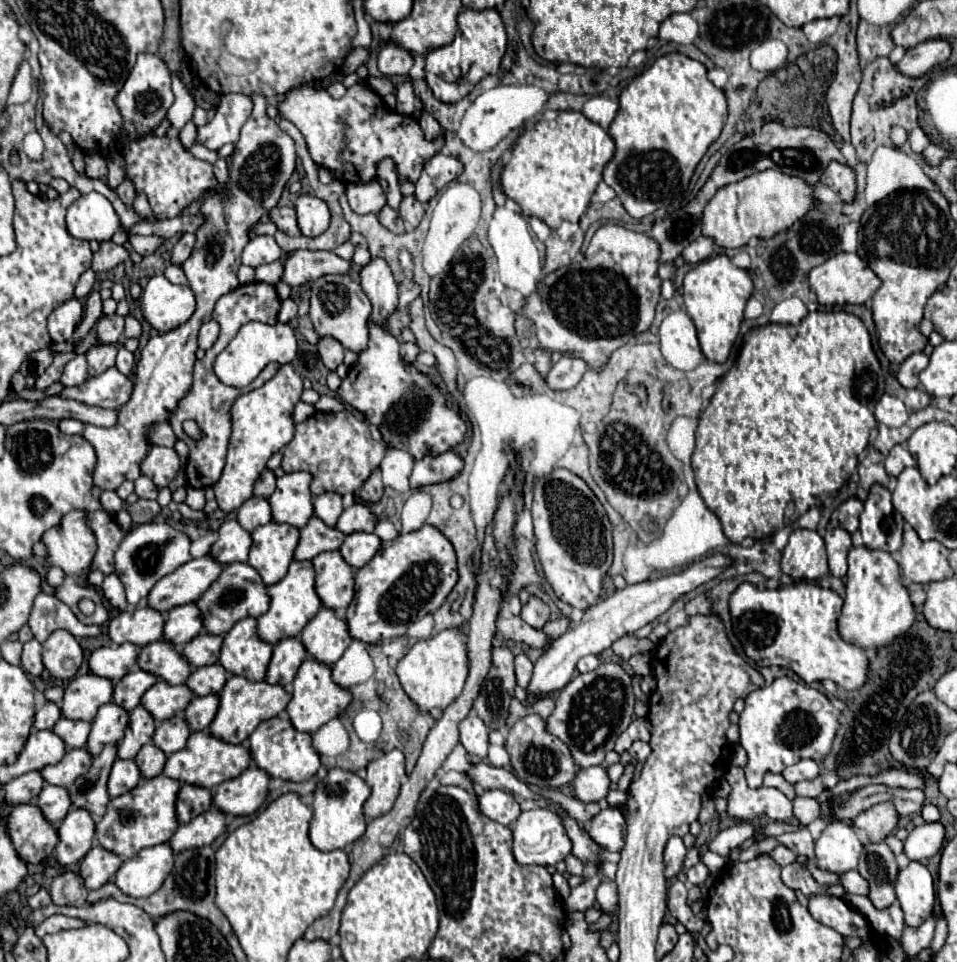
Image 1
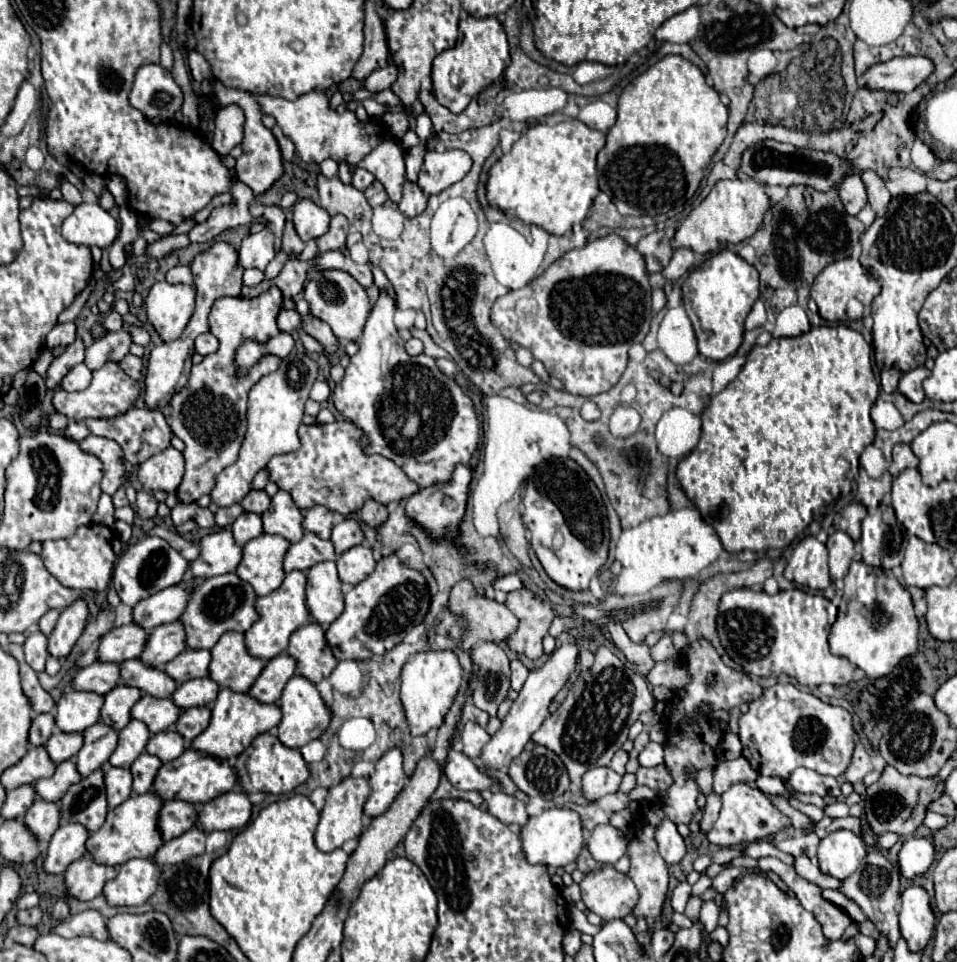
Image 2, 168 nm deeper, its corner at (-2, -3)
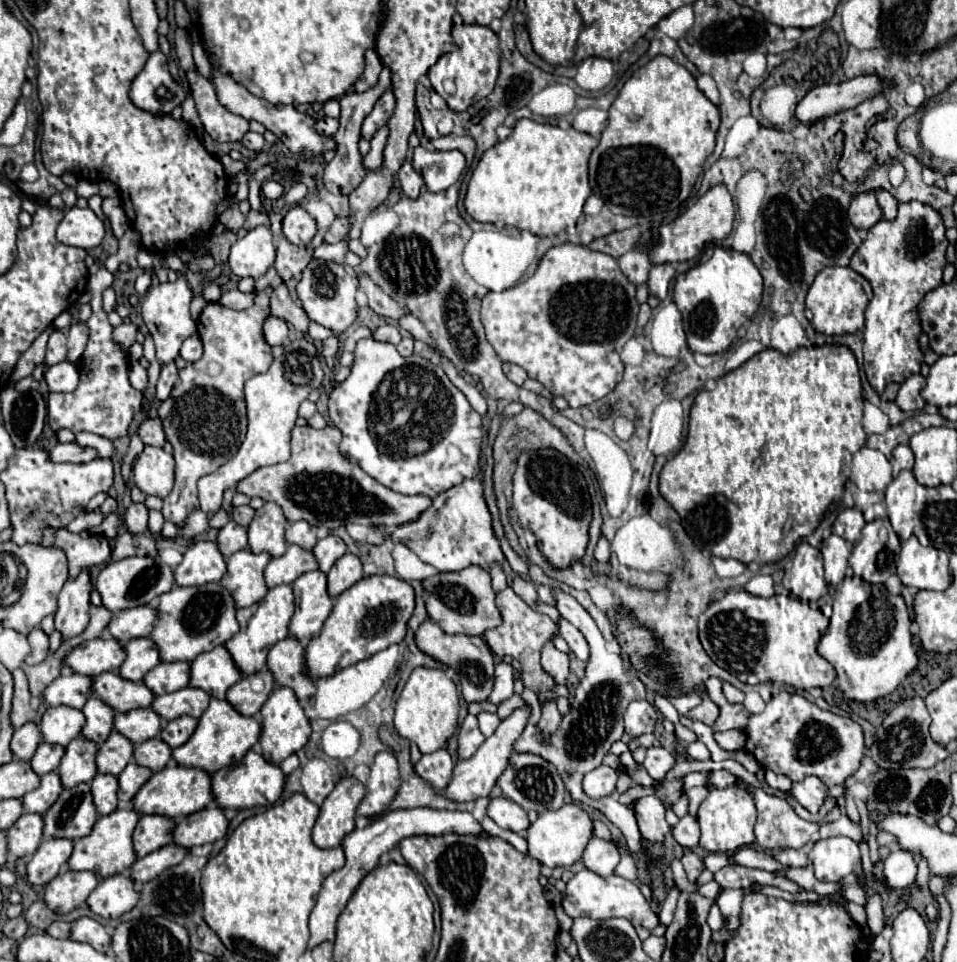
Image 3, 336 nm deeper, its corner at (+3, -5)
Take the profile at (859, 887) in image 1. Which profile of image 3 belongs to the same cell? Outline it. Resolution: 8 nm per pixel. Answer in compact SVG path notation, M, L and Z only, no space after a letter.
M743 847L733 853L733 861L737 865L765 869L765 871L783 871L783 863L775 863L775 857L767 851L757 851L751 847Z

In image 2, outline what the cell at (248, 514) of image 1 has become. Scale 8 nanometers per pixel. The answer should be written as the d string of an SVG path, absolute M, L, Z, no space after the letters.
M242 513L234 523L232 523L232 535L234 541L242 547L246 545L250 539L258 537L262 533L262 521L260 515L256 513Z

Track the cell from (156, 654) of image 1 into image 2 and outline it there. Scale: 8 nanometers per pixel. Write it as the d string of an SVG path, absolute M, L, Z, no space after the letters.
M140 659L120 663L120 677L122 685L136 687L158 699L168 699L176 691L176 683L162 669L152 669Z

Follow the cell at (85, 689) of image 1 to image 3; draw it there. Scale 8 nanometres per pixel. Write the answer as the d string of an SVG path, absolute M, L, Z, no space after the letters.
M67 705L49 707L43 715L43 721L39 723L39 729L47 743L57 743L65 747L71 739L81 735L83 711Z

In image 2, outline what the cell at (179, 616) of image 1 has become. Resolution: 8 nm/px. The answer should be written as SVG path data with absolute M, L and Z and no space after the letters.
M174 621L168 625L160 625L148 633L148 641L140 655L140 661L146 663L148 667L162 669L182 651L184 651L184 627L180 625L180 621Z

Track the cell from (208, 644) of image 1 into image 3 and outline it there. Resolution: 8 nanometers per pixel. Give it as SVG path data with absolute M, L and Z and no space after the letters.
M175 661L175 663L159 663L155 669L151 669L143 683L155 693L155 695L165 695L177 689L183 689L189 685L191 679L191 665L185 661Z

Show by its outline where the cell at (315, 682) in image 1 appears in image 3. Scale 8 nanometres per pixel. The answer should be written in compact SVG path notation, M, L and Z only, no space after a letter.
M277 687L265 701L261 715L263 715L263 723L261 723L263 729L259 743L263 747L263 757L275 765L287 759L291 753L301 751L311 737L311 723L303 707L299 705L299 699L295 699L295 693L289 687Z

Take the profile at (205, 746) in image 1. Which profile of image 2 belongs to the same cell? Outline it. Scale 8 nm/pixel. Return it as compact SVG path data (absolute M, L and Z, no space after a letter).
M186 749L178 759L164 763L154 777L154 793L160 795L162 801L180 799L180 801L186 801L192 805L208 803L214 797L232 791L234 787L236 787L236 773L228 761L198 753L194 749Z

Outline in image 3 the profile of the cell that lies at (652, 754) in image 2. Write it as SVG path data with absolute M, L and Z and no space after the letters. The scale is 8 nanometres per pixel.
M649 747L643 767L653 779L661 779L675 763L675 755L665 747Z

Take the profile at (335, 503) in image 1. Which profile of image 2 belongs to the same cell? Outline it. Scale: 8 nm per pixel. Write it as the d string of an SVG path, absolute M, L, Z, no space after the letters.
M316 505L308 511L304 511L304 521L302 521L302 527L306 531L312 531L316 533L320 539L328 539L330 533L332 533L332 511L324 509L322 505Z

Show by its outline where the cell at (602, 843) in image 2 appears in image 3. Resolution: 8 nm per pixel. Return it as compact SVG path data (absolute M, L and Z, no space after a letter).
M593 837L583 853L583 863L587 869L599 873L599 875L611 875L619 863L619 851L611 841Z

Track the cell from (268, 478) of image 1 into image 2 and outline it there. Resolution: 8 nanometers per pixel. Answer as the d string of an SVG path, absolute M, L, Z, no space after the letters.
M250 491L242 501L240 501L242 509L248 513L256 513L262 515L268 507L270 507L270 497L266 495L266 491Z

